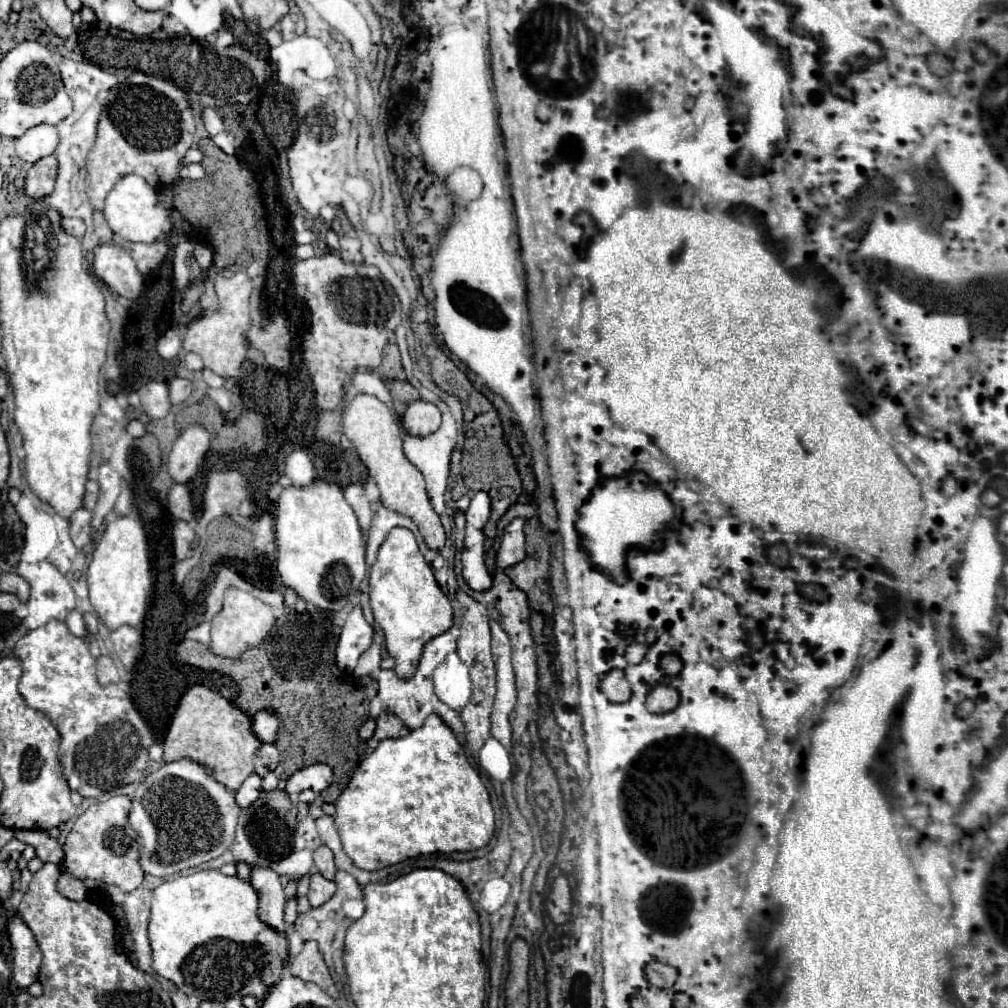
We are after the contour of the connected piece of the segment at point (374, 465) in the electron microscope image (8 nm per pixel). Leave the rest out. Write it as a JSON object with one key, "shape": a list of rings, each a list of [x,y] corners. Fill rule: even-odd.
{"shape":[[[357,395],[343,411],[341,425],[343,425],[343,433],[347,435],[347,439],[351,439],[353,447],[357,449],[369,475],[373,477],[369,477],[366,482],[361,483],[365,489],[365,495],[369,499],[371,521],[373,521],[371,505],[375,501],[383,501],[385,507],[389,507],[401,515],[409,515],[415,521],[415,525],[419,527],[429,549],[435,549],[435,551],[443,549],[445,547],[445,529],[441,525],[439,515],[431,507],[423,475],[419,473],[419,469],[415,469],[415,465],[411,465],[411,461],[407,461],[407,457],[403,453],[401,427],[395,421],[393,413],[387,409],[387,405],[381,403],[377,397]],[[374,479],[377,481],[377,485]],[[379,491],[381,491],[381,499]]]}

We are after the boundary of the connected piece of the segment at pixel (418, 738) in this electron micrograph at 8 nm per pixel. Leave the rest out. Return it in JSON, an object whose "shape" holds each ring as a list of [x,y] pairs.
{"shape":[[[429,715],[423,727],[405,737],[383,739],[357,767],[335,809],[345,853],[367,871],[427,853],[481,849],[495,831],[487,787],[467,761],[455,733],[437,715]]]}

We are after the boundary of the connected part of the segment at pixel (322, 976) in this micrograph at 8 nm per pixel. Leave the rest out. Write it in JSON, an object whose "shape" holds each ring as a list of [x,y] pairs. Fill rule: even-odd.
{"shape":[[[307,941],[301,949],[301,953],[297,957],[293,957],[291,965],[291,975],[315,983],[319,985],[325,993],[329,993],[331,997],[339,997],[339,991],[335,987],[335,981],[329,973],[329,967],[323,961],[323,955],[319,953],[319,947],[315,941]]]}

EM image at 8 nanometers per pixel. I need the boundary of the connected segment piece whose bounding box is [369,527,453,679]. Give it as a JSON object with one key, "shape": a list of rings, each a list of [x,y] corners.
{"shape":[[[395,527],[379,547],[369,577],[369,603],[375,623],[385,631],[387,651],[395,659],[393,669],[403,679],[415,673],[423,645],[453,625],[451,603],[439,589],[413,531],[405,527]]]}

